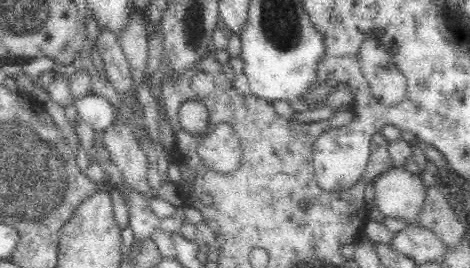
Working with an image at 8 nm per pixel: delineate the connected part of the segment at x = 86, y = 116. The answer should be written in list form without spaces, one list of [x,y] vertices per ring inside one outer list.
[[[96,92],[75,101],[78,119],[92,126],[95,133],[104,132],[115,121],[115,108]]]

